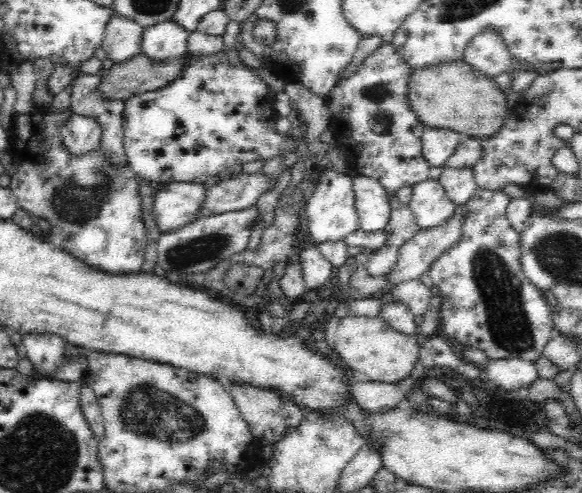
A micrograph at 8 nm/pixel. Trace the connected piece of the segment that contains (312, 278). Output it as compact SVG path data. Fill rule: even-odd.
M314 242L307 243L305 250L299 253L299 262L303 267L303 275L305 275L305 285L307 289L321 289L326 284L330 284L337 270L327 261L317 248Z

